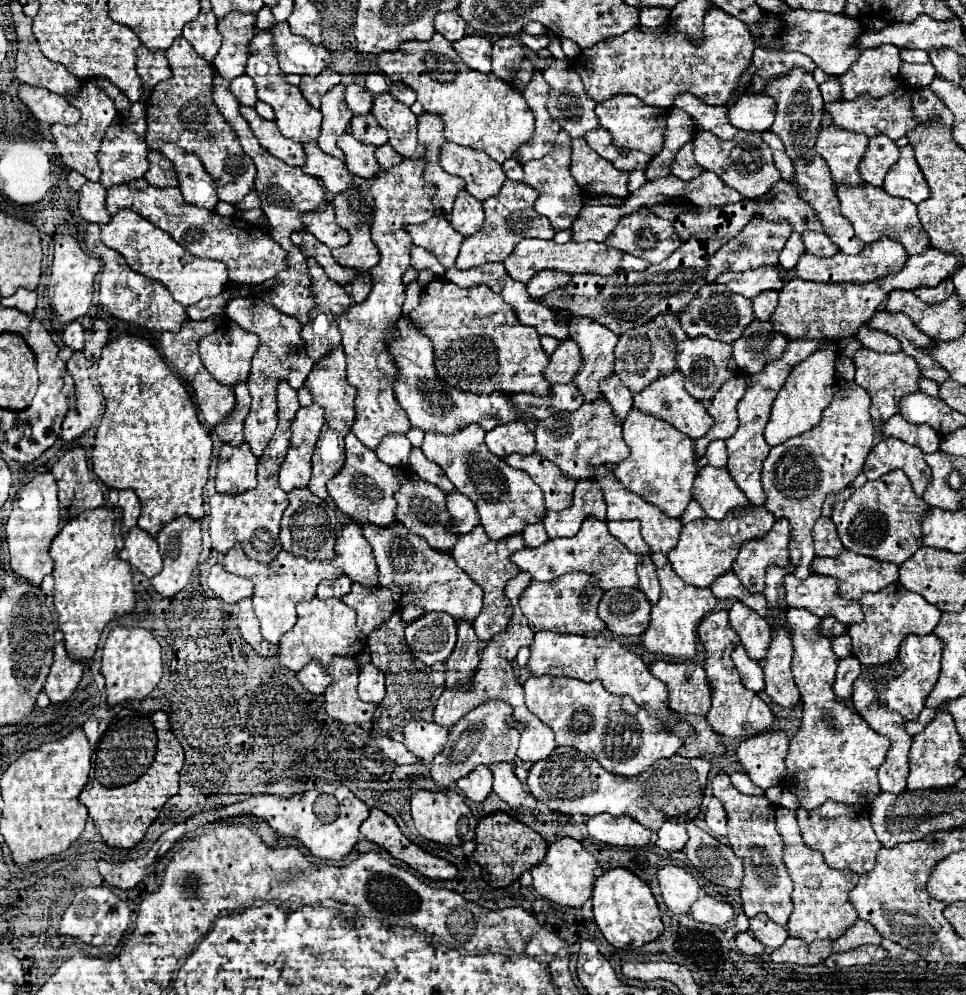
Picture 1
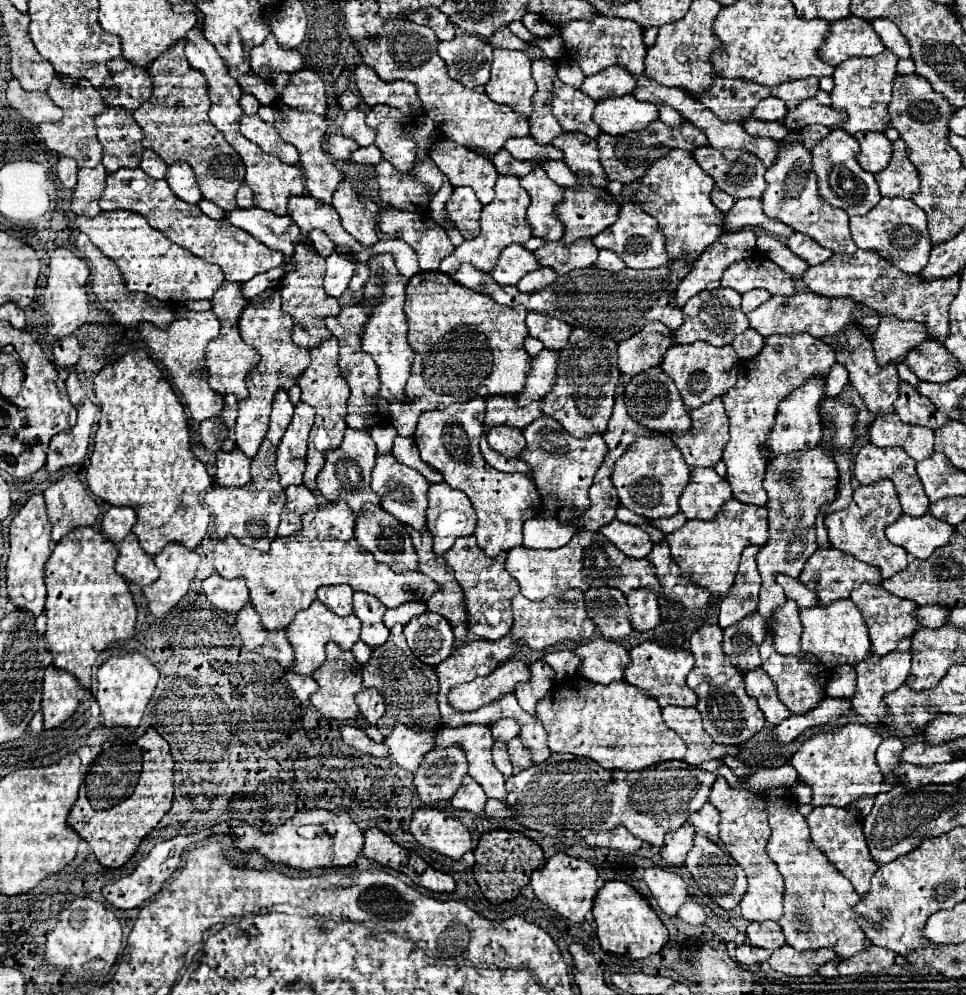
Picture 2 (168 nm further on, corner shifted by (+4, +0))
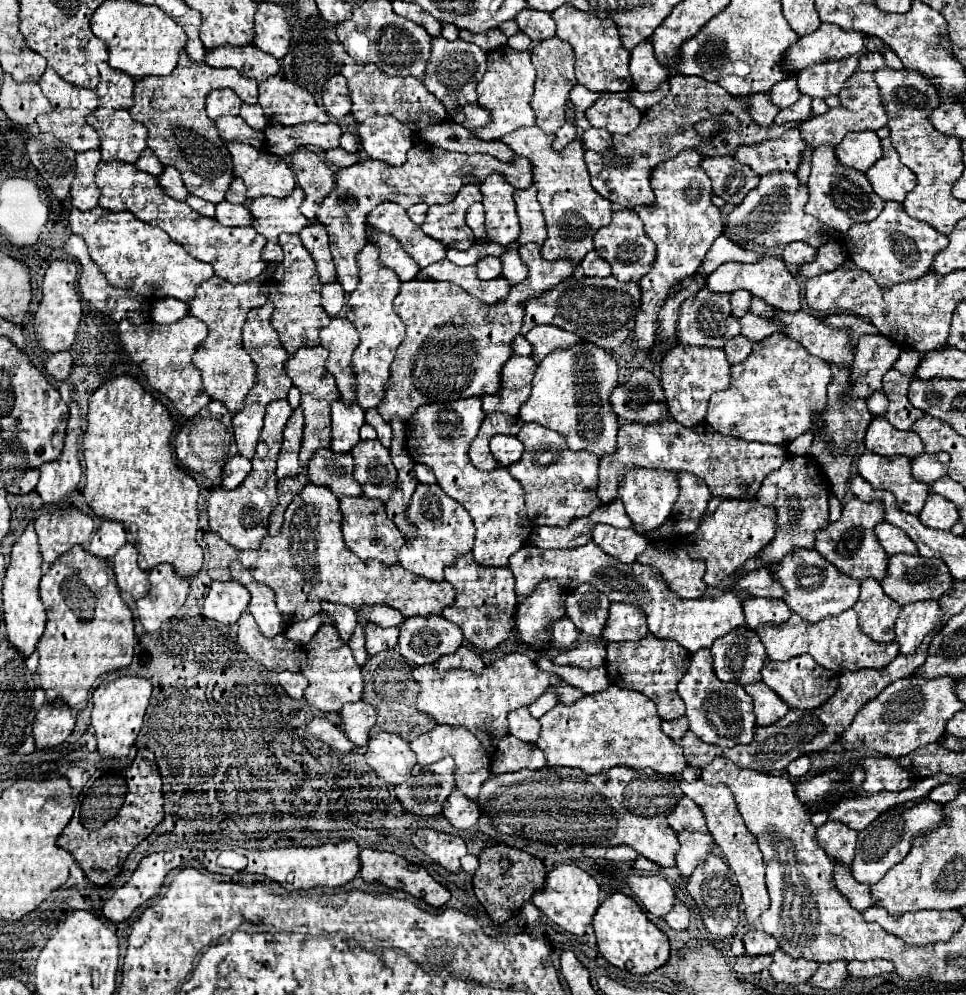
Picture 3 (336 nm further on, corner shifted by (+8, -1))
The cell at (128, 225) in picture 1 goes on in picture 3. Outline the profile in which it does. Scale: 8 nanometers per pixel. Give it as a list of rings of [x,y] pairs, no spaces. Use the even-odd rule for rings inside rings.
[[[101,206],[89,212],[73,208],[69,224],[73,234],[79,234],[85,240],[89,256],[105,274],[109,284],[133,290],[143,298],[171,296],[189,302],[197,284],[213,276],[213,268],[209,264],[195,260],[179,244],[169,240],[161,228],[153,228],[129,212],[109,212]]]

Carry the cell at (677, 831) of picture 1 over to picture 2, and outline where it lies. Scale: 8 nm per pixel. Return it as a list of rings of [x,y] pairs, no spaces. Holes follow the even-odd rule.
[[[681,825],[677,831],[669,831],[665,835],[665,845],[661,847],[661,859],[667,865],[683,865],[685,855],[693,845],[693,835],[695,827],[691,825]]]

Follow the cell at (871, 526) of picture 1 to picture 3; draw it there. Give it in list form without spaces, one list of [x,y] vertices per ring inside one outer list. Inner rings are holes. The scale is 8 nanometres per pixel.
[[[849,500],[843,506],[841,518],[837,522],[831,522],[827,528],[823,528],[821,532],[817,532],[815,538],[815,550],[827,558],[837,570],[841,570],[843,574],[855,578],[855,580],[865,580],[865,578],[875,578],[877,582],[883,580],[885,576],[885,564],[889,560],[889,556],[885,554],[885,550],[877,544],[877,538],[873,534],[873,528],[877,522],[883,520],[883,508],[881,504],[873,502],[873,504],[865,504],[863,500]]]

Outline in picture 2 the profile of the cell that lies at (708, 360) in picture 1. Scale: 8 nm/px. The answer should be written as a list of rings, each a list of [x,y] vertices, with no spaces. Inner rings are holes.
[[[691,343],[691,345],[669,347],[661,363],[661,369],[675,381],[683,397],[683,403],[691,409],[697,409],[703,403],[709,403],[713,397],[727,393],[735,385],[740,363],[741,360],[737,359],[737,353],[733,351],[731,345],[715,347],[709,343]]]

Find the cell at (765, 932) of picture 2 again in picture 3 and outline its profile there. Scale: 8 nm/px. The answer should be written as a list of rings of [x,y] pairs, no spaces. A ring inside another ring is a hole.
[[[749,930],[743,936],[743,944],[745,944],[745,952],[747,956],[761,956],[761,954],[773,954],[779,944],[773,936],[769,936],[763,930]]]

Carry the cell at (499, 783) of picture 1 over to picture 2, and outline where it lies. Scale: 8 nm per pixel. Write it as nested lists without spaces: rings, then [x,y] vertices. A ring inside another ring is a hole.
[[[461,725],[461,727],[441,727],[437,731],[435,745],[437,747],[449,747],[453,743],[459,743],[469,761],[469,775],[483,787],[487,797],[495,797],[499,801],[507,799],[505,789],[505,777],[497,771],[497,767],[491,761],[491,727],[487,725]]]

